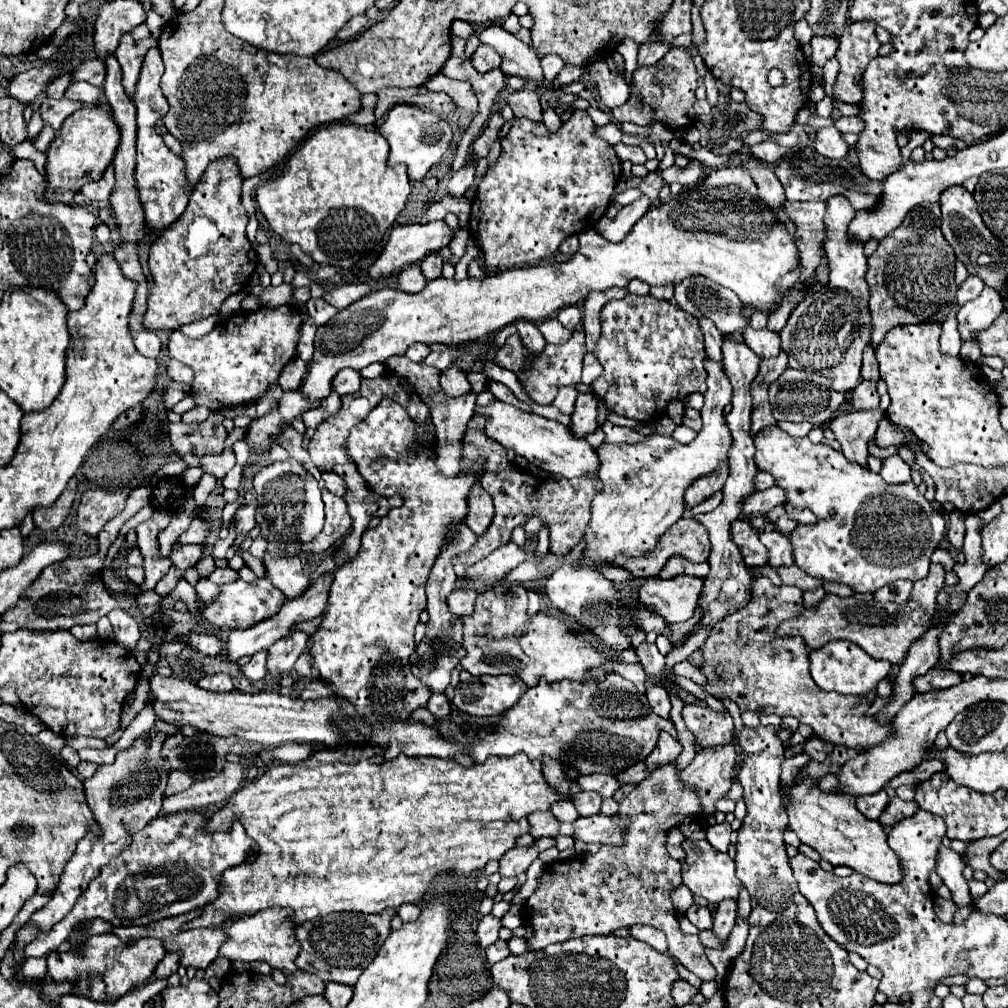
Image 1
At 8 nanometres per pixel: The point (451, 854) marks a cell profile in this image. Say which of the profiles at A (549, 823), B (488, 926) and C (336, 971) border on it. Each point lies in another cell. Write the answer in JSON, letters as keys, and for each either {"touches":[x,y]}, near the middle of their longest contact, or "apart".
{"A":{"touches":[532,812]},"B":"apart","C":{"touches":[346,911]}}

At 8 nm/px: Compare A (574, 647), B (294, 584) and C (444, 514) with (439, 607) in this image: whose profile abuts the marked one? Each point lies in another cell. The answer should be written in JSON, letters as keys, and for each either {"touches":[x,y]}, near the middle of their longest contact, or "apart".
{"A":{"touches":[461,639]},"B":"apart","C":{"touches":[435,561]}}

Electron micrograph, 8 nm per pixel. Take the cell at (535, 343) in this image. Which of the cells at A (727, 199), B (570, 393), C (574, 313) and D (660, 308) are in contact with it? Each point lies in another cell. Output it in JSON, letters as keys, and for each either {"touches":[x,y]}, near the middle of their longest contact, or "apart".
{"A":{"touches":[526,320]},"B":"apart","C":"apart","D":"apart"}

